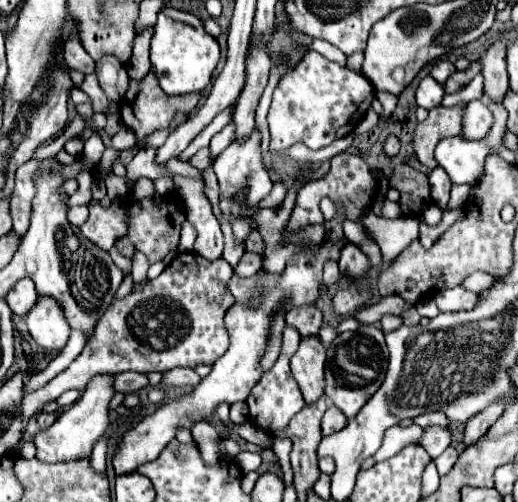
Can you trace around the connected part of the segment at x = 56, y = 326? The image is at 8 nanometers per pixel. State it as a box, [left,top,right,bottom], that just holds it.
[26,299,70,351]

